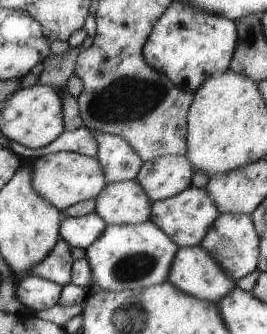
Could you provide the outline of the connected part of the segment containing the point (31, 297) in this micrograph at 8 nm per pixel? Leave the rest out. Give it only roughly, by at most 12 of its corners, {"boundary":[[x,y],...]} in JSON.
{"boundary":[[29,274],[16,296],[34,312],[60,304],[59,283]]}

